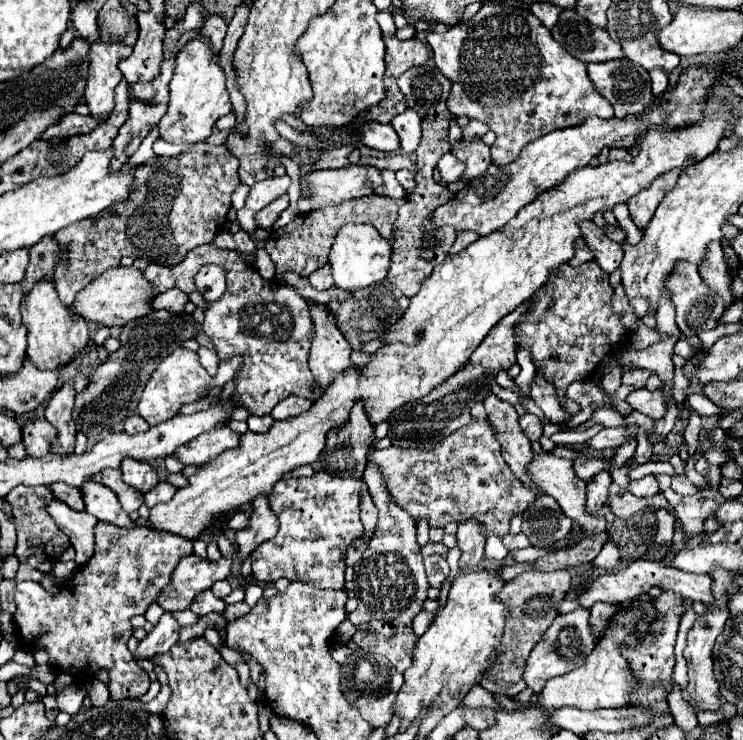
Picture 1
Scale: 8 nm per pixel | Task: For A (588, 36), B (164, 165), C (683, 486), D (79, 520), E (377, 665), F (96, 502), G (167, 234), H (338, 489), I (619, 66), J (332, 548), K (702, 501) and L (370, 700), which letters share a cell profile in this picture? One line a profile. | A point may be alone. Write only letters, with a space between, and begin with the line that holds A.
A
B G
C
D
E L
F
H J
I
K

